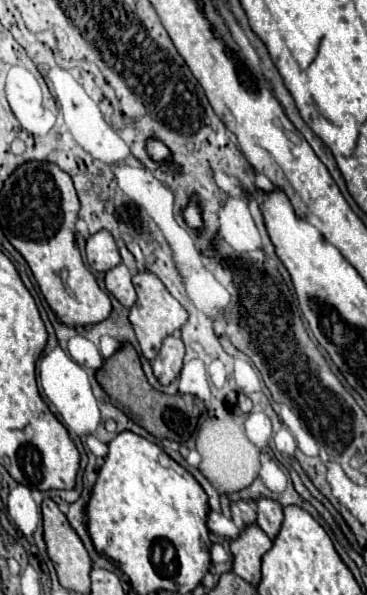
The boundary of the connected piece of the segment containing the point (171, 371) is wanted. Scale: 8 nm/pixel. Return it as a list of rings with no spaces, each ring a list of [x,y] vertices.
[[[170,335],[164,339],[162,349],[158,351],[158,357],[152,361],[152,369],[156,379],[162,385],[170,385],[182,369],[182,359],[184,359],[184,343],[180,337]]]

